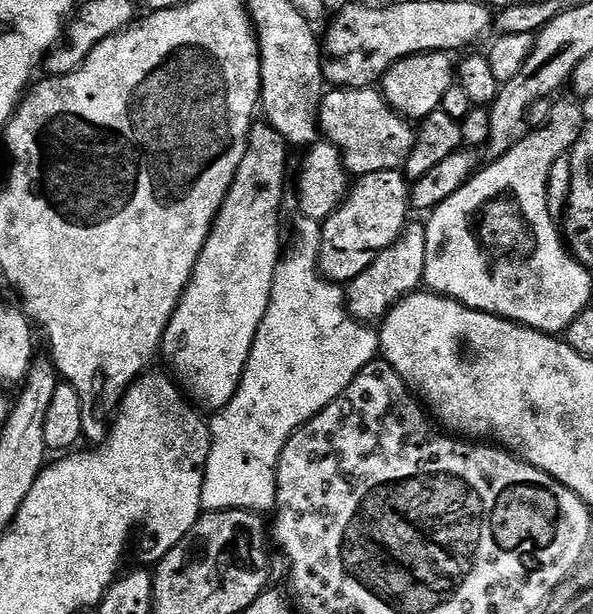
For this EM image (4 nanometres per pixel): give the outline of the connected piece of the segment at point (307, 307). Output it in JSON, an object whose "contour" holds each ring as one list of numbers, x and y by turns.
{"contour":[[296,217,291,247,275,269,269,308,257,328,249,360,239,378,239,387,224,410,210,419,211,451,203,473,203,504,207,508,271,512,275,508,277,468,285,444,317,412,321,412,365,368,380,357,379,331,351,315,342,285,329,281,319,272,322,225,312,218]]}

